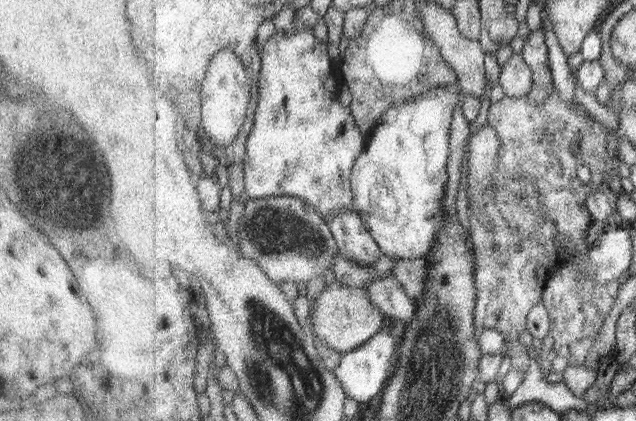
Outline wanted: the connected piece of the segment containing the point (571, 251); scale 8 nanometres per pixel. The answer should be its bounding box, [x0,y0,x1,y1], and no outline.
[469,86,608,374]

